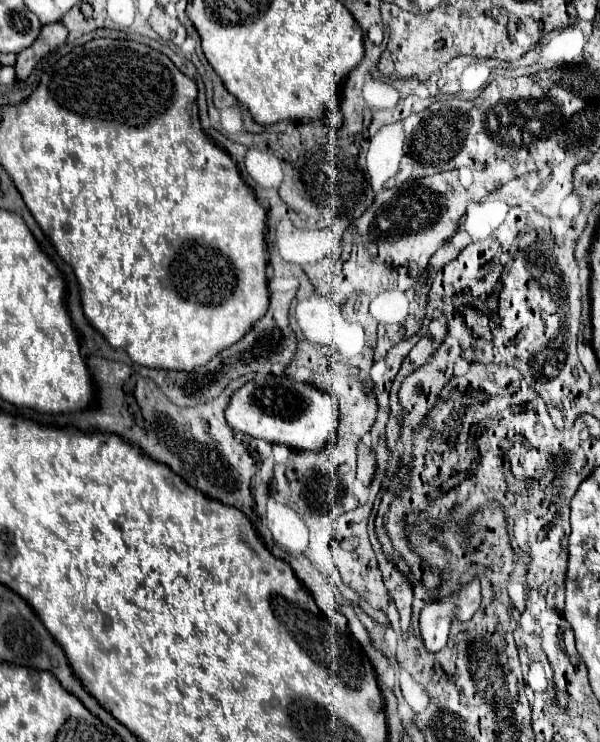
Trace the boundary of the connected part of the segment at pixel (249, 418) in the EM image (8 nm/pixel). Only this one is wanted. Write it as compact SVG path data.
M268 374L246 382L234 392L226 410L226 420L234 430L254 438L286 444L294 450L320 450L338 436L340 404L334 394L318 390L312 384L290 380L288 376Z

